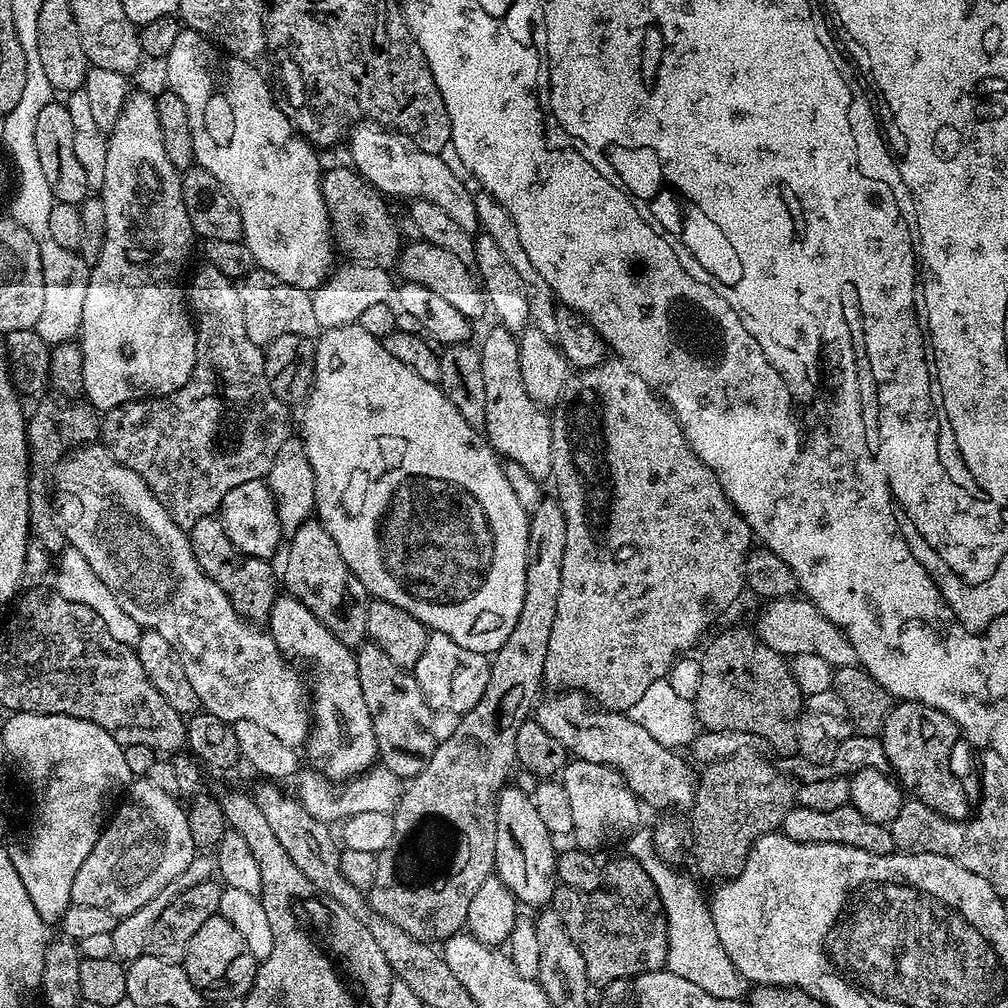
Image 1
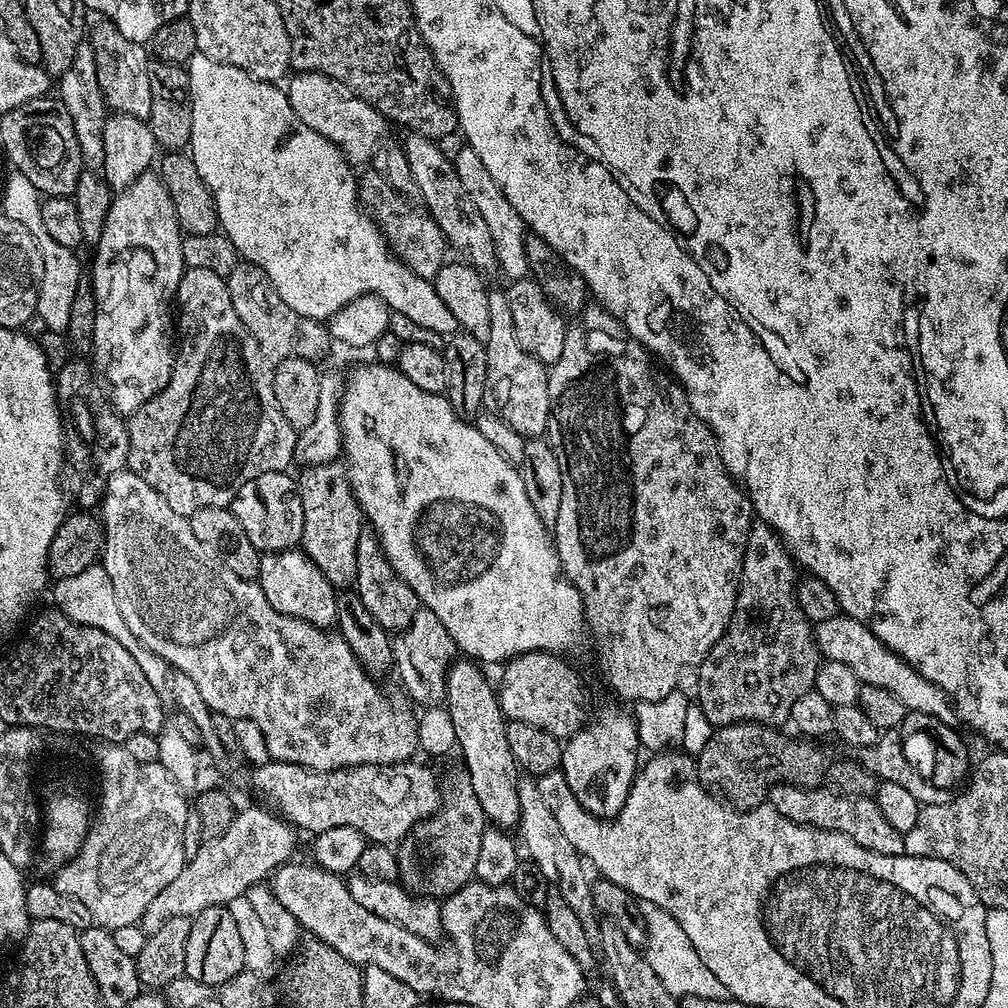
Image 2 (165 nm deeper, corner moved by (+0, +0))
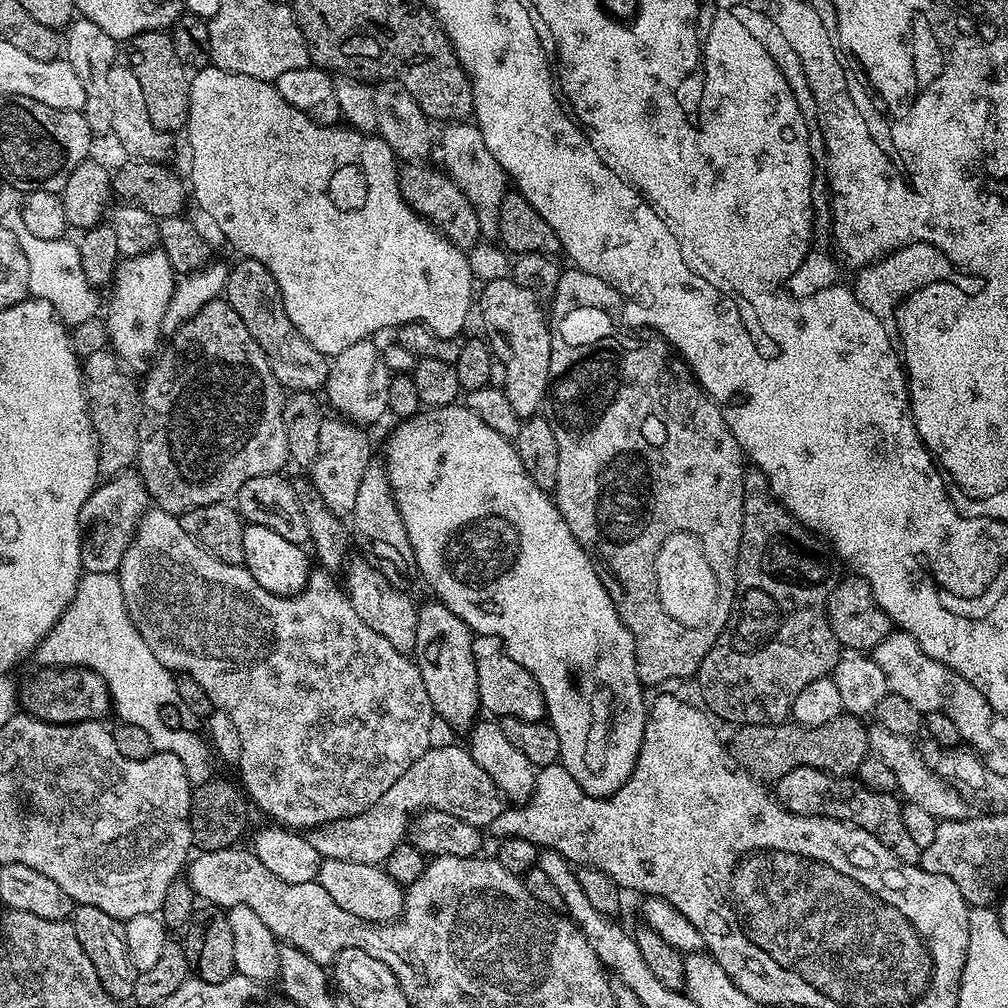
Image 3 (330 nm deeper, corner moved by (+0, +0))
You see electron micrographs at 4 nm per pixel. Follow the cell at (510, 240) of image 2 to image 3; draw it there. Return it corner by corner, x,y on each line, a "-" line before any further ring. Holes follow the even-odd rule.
448,122
443,125
444,133
438,136
440,156
444,159
443,171
466,194
470,206
478,214
480,234
484,238
495,237
500,221
500,203
505,192
509,191
510,181
507,174
498,166
498,158
490,154
486,147
486,138
482,138
479,128
472,122

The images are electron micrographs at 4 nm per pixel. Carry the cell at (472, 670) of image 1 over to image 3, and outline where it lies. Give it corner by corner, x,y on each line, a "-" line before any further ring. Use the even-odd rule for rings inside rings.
363,558
349,559
346,564
347,572
348,600
354,606
358,618
362,618
362,622
366,622
370,630
382,634
382,638
386,638
386,642
390,642
394,650
405,654
411,653
416,647
416,631
418,630
417,601
412,601
407,591
391,588
386,578
382,578
382,574
378,574
378,570
374,570
374,566
370,566

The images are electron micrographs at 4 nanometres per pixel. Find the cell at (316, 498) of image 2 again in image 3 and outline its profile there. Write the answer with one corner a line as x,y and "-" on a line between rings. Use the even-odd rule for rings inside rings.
339,414
325,415
318,430
320,449
318,458
312,463
310,479
318,494
322,494
322,502
326,502
332,513
341,518
351,517
362,474
366,474
366,466
370,466
374,459
372,444
364,432
367,431
361,425
354,424

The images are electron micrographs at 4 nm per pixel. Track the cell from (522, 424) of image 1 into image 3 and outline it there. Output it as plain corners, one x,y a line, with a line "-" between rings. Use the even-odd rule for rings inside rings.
511,278
490,280
478,292
478,312
484,319
486,343
493,357
504,367
502,387
514,414
521,418
535,416
541,411
548,394
548,371
552,349
552,329
549,317
540,309
541,301
535,292
518,286

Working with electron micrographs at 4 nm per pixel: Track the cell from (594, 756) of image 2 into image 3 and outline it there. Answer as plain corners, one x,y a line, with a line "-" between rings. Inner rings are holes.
457,402
447,404
441,408
424,408
416,413
399,421
400,424
388,436
388,445
384,448
382,459
384,467
388,469
390,486
394,494
394,502
402,514
402,522
406,526
406,534
410,538
410,546
414,550
416,559
416,571
432,587
432,592
439,603
444,604
462,622
466,622
473,633
481,636
497,636
502,641
503,647
514,651
514,659
518,666
530,670
530,674
538,682
540,692
546,698
552,696
560,700
572,692
572,684
564,680
573,672
576,680
580,683
580,700
588,707
588,733
580,740
576,748
576,756
580,760
563,761
564,769
582,786
582,790
591,796
609,796
619,790
630,778
634,766
638,762
638,754
644,737
644,727
648,721
648,710
646,699
644,700
645,685
640,683
638,670
636,669
636,643
632,637
631,630
620,621
618,610
606,590
602,586
600,575
596,572
596,566
592,563
592,557
588,551
576,541
566,518
556,509
556,501
549,493
544,492
526,474
526,466
522,466
522,458
518,458
516,445
509,437
498,434
498,430
490,430
482,418
478,418
463,403

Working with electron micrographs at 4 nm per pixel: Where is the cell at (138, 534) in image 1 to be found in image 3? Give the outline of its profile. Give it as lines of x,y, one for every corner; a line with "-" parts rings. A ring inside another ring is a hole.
152,506
140,517
136,536
122,558
118,575
122,582
122,598
126,598
126,610
138,634
142,634
142,642
150,646
150,654
154,654
154,658
158,658
158,662
162,662
162,666
173,673
189,676
194,678
194,682
199,682
202,690
210,694
213,705
219,711
230,714
234,726
238,726
238,738
242,738
238,780
249,801
255,807
257,804
272,819
269,821
289,830
313,830
338,819
354,818
374,806
374,802
429,748
430,722
434,713
426,694
426,686
422,686
422,674
416,669
415,659
394,650
394,646
390,646
390,642
386,642
382,634
370,630
370,626
366,626
366,622
358,618
354,606
348,600
347,591
341,585
340,588
336,585
336,580
332,577
335,575
331,571
313,571
310,583
296,596
275,596
270,594
270,590
262,590
262,586
254,582
247,568
214,558
214,554
206,551
196,537
181,526
179,515

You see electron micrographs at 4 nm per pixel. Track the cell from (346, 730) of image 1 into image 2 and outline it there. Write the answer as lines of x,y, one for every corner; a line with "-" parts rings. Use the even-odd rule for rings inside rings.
303,550
263,553
260,557
258,583
262,594
266,594
266,602
270,602
278,614
305,620
325,630
335,625
337,589
332,587
326,574
322,574
318,566
310,562

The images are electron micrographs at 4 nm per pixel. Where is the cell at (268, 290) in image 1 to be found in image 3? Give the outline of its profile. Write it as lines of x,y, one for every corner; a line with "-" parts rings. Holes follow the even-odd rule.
240,258
237,261
236,265
233,263
229,267
228,281
224,283
223,295
228,304
234,306
234,310
238,310
238,318
242,318
242,322
246,322
246,330
250,330
250,334
254,334
254,342
258,342
258,346
262,346
262,350
270,362
270,370
274,370
274,378
278,378
280,387
289,393
316,392
323,389
328,382
329,357
314,350
314,346
310,346
310,342
306,342
306,338
302,338
302,334
298,334
294,322
290,322
290,314
286,314
282,294
278,290
278,282
274,282
274,274
270,274
270,270
266,270
266,266
262,266
262,262
257,260

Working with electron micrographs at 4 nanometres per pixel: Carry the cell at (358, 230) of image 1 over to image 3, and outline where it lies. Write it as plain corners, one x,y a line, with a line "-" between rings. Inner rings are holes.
408,162
399,169
400,197
412,209
435,226
447,239
461,250
471,250
481,243
480,223
474,206
462,194
462,190
439,167
431,168
428,162
-
437,168
437,169
436,169

